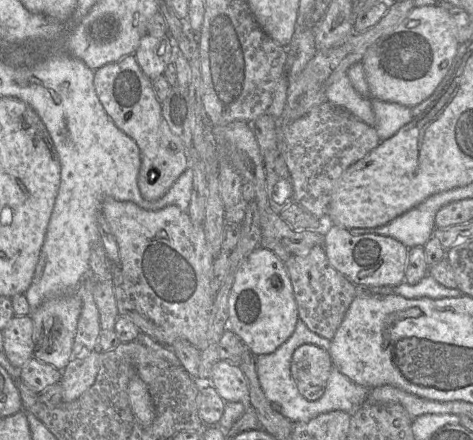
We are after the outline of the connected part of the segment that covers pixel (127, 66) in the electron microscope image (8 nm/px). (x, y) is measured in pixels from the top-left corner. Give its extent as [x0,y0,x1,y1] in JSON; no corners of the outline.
[94,55,189,201]

